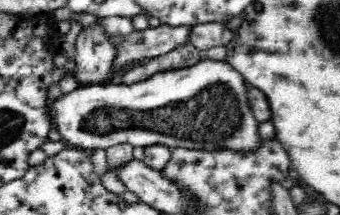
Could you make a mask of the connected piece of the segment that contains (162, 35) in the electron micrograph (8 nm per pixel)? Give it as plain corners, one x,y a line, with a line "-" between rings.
161,24
142,32
135,30
126,42
116,48
118,55
112,71
121,69
128,61
144,57
154,58
185,45
189,43
190,33
191,27
188,25
173,27

